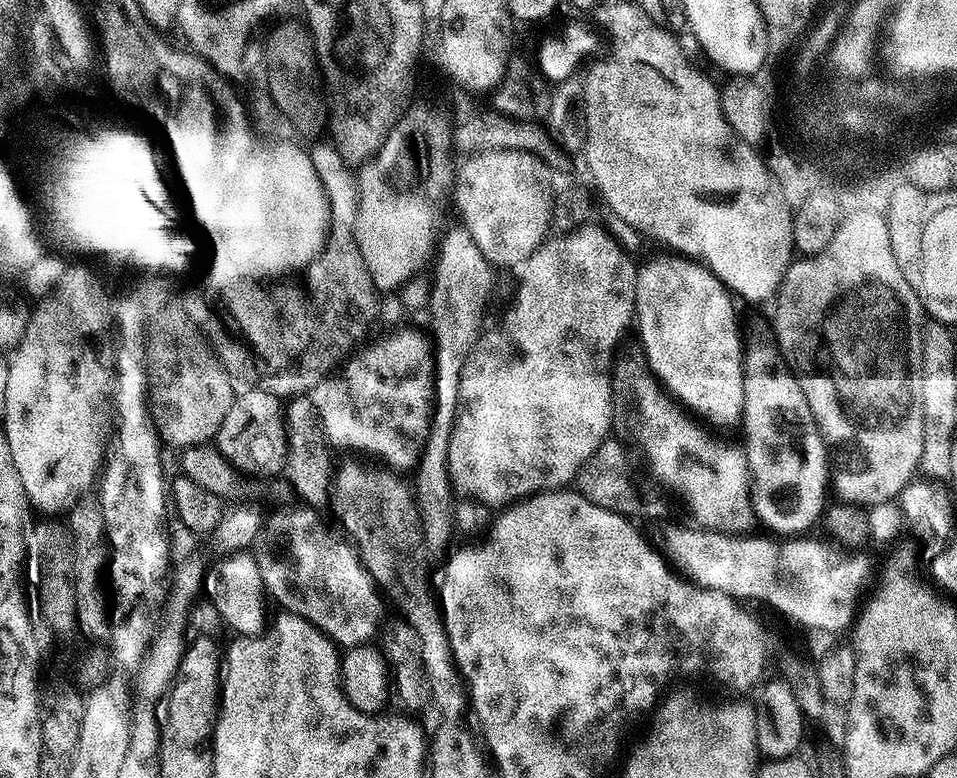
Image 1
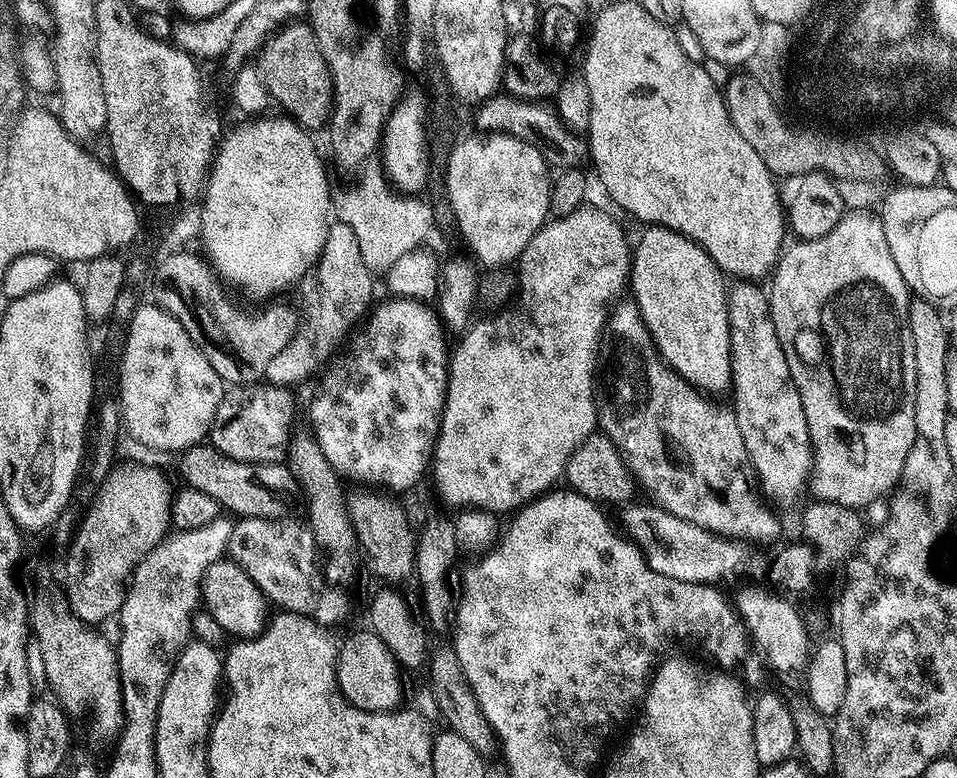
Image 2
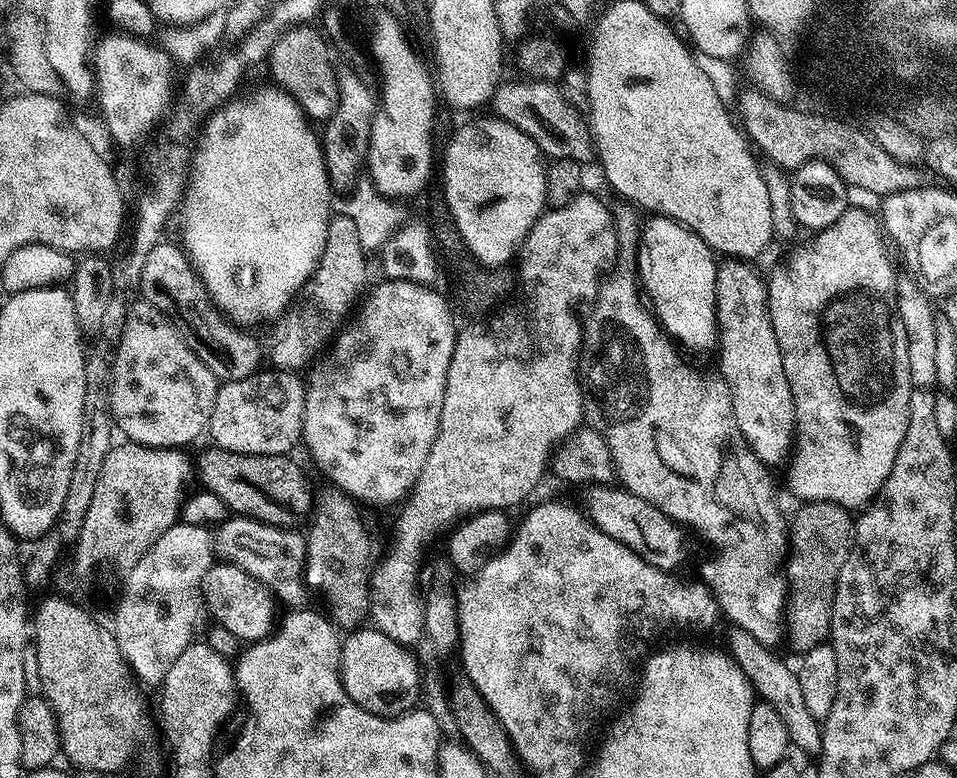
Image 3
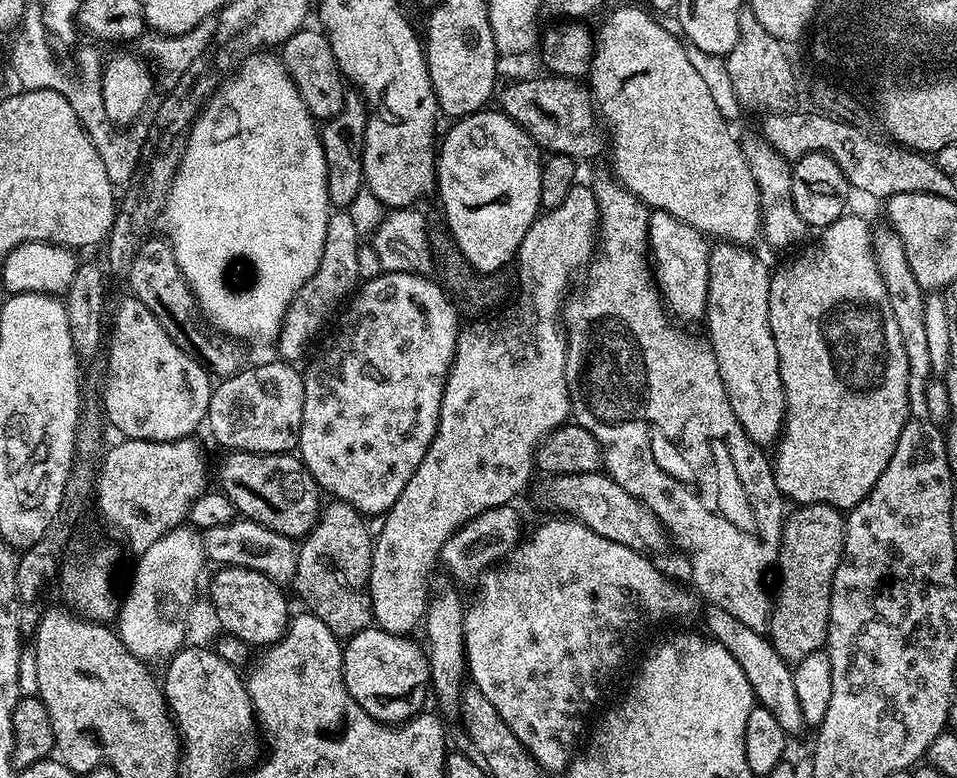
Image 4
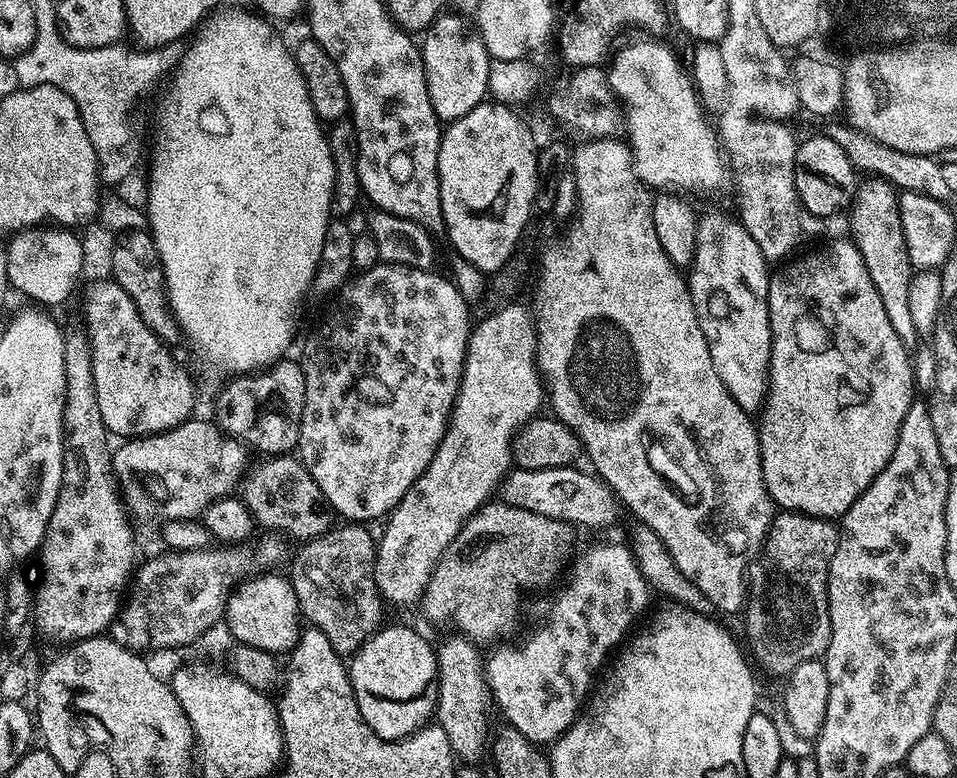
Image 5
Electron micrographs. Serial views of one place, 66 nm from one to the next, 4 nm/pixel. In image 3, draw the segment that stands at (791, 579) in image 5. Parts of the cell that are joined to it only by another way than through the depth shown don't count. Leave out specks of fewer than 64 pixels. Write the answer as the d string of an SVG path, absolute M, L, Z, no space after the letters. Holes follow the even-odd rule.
M809 500L799 506L796 517L790 520L790 555L786 560L790 595L786 600L786 628L800 650L807 650L825 643L832 631L836 582L841 579L843 572L840 571L852 552L853 513L828 500Z

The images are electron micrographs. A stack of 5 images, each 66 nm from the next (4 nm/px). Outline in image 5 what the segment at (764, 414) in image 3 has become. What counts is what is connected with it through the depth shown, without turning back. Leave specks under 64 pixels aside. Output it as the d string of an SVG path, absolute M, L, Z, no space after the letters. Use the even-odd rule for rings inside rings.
M701 215L696 257L692 260L690 271L688 293L698 314L698 326L702 326L702 334L706 334L706 342L710 346L710 362L714 362L718 378L722 378L722 386L730 390L730 398L734 398L744 412L759 413L768 398L768 363L772 357L772 331L768 317L769 261L764 259L762 250L758 250L758 242L748 239L748 233L742 230L739 219Z

